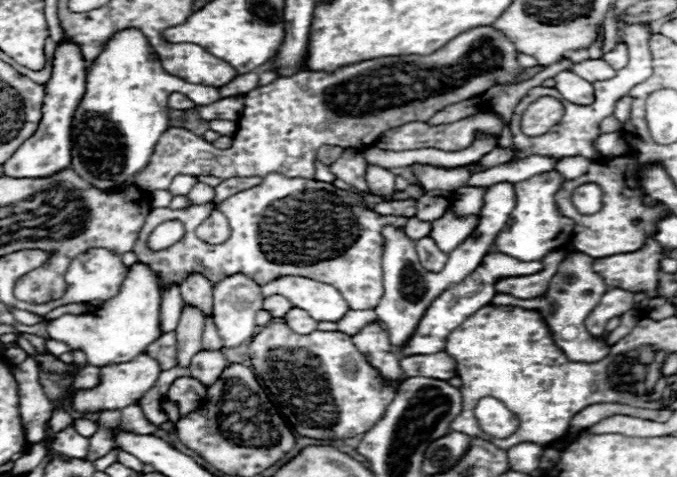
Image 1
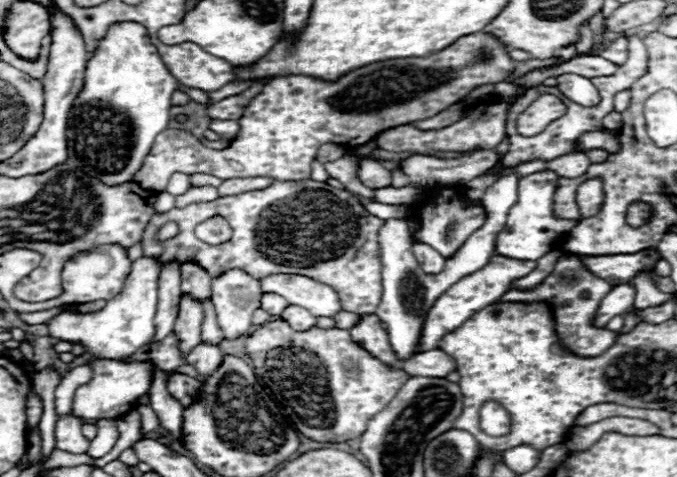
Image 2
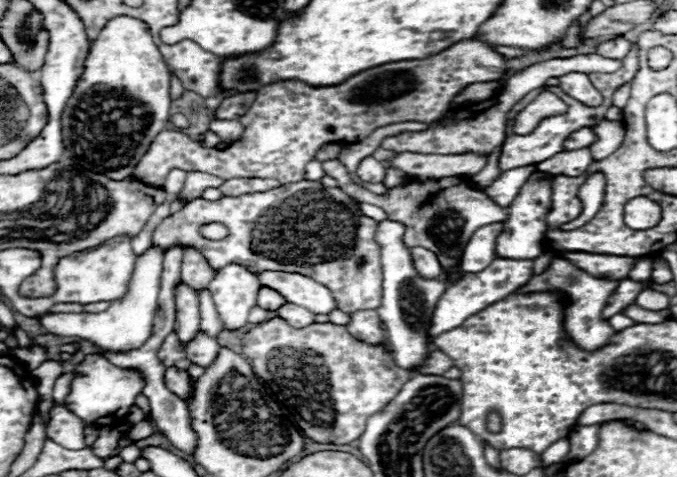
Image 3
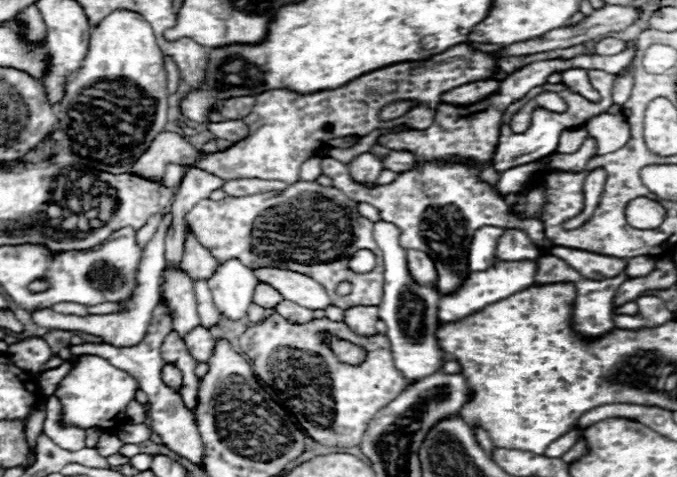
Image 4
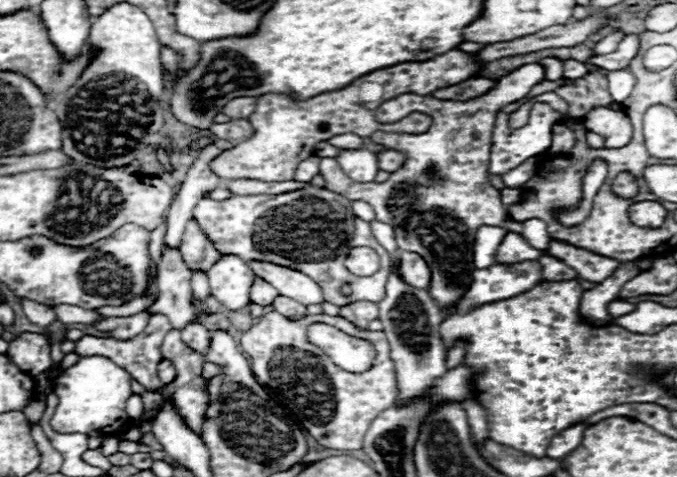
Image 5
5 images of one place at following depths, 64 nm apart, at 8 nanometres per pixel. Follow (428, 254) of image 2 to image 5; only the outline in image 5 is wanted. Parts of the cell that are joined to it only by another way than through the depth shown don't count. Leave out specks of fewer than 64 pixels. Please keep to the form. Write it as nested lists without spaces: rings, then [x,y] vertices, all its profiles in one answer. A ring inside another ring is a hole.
[[[400,252],[400,274],[408,284],[414,288],[428,288],[430,286],[430,268],[422,256],[416,252]]]

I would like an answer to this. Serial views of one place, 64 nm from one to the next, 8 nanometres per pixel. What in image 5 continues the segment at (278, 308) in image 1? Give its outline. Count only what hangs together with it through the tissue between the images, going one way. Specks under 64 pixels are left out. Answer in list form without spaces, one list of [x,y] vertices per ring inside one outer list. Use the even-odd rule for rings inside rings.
[[[256,276],[254,284],[252,284],[250,300],[252,300],[254,304],[260,304],[260,306],[270,306],[270,304],[276,300],[276,296],[278,296],[276,288],[272,288],[268,282],[264,282],[264,280],[260,280],[260,278]]]

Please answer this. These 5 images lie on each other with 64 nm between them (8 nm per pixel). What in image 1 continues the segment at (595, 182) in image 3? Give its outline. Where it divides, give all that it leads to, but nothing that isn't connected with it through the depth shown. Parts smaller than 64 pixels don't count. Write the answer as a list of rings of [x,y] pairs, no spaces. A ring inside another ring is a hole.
[[[552,170],[552,172],[546,172],[544,176],[532,176],[520,184],[514,184],[516,206],[510,214],[508,226],[496,236],[494,244],[498,252],[530,262],[530,260],[540,260],[548,252],[558,250],[572,242],[574,220],[562,216],[554,202],[554,194],[560,190],[562,182],[564,182],[564,176]],[[596,184],[578,186],[572,194],[572,202],[582,214],[594,214],[602,208],[602,190]]]

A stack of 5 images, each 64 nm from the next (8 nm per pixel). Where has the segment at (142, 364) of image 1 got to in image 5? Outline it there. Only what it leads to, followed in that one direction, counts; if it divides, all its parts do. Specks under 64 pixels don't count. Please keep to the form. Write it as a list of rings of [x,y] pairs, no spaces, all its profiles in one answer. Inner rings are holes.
[[[80,356],[80,360],[58,378],[54,394],[60,402],[52,418],[52,428],[58,432],[86,434],[98,430],[104,434],[116,434],[130,420],[124,408],[132,396],[132,378],[104,356]]]

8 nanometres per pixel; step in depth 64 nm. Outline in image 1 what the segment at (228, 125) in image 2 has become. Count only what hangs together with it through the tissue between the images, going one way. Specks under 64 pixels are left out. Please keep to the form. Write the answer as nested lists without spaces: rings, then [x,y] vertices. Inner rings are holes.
[[[210,120],[208,124],[210,124],[210,130],[218,132],[220,136],[234,136],[234,132],[238,128],[236,122],[232,122],[232,120]]]

